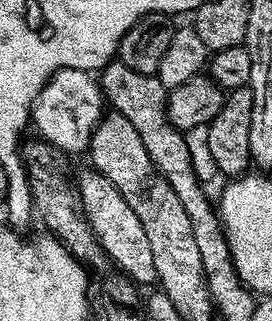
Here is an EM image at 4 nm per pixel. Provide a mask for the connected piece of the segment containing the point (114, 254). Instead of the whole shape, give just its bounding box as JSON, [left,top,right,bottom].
[77,170,157,285]

